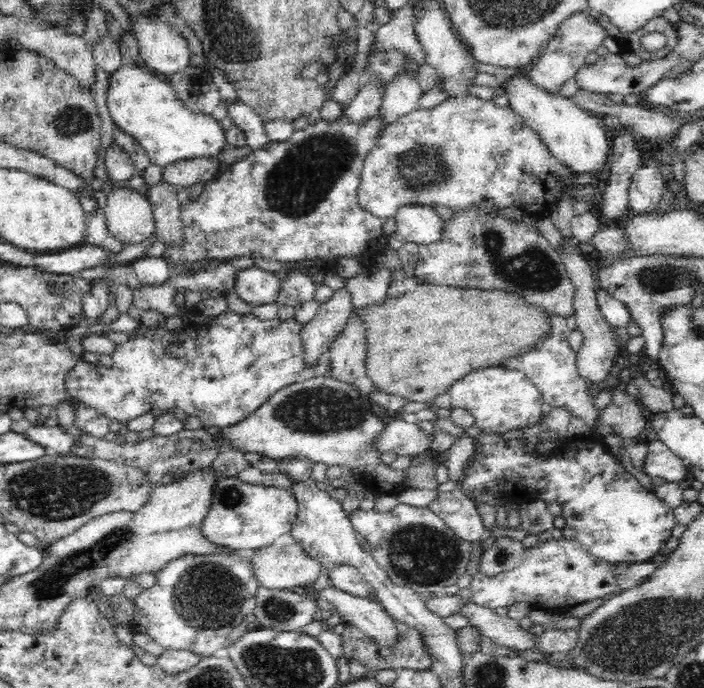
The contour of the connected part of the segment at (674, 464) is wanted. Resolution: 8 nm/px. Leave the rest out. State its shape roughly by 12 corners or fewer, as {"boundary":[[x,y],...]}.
{"boundary":[[660,440],[647,442],[642,472],[671,483],[688,464]]}

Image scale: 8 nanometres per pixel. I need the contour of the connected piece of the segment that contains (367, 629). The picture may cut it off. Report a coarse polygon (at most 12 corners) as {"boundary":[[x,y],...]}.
{"boundary":[[330,584],[320,598],[332,602],[345,624],[382,646],[399,631],[374,598]]}

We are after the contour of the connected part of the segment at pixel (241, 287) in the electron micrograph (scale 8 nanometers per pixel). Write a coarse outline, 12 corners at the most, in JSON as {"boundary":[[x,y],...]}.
{"boundary":[[252,266],[234,290],[255,307],[278,302],[281,280]]}

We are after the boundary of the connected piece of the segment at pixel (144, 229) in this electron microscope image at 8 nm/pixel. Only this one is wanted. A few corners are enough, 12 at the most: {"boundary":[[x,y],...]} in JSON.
{"boundary":[[130,186],[103,208],[108,231],[126,244],[156,232],[151,204]]}

